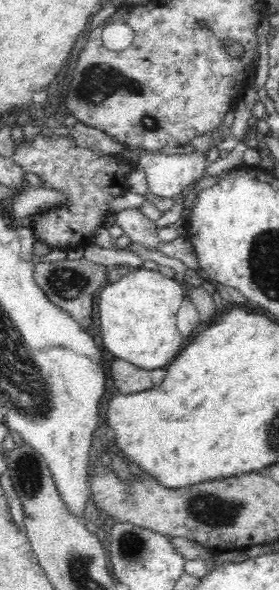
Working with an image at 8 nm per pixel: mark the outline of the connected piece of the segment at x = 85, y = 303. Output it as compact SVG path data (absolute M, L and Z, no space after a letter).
M84 257L78 260L63 259L53 262L37 260L34 278L37 285L56 306L65 310L83 328L92 322L92 300L96 292L107 284L106 267L90 262Z

